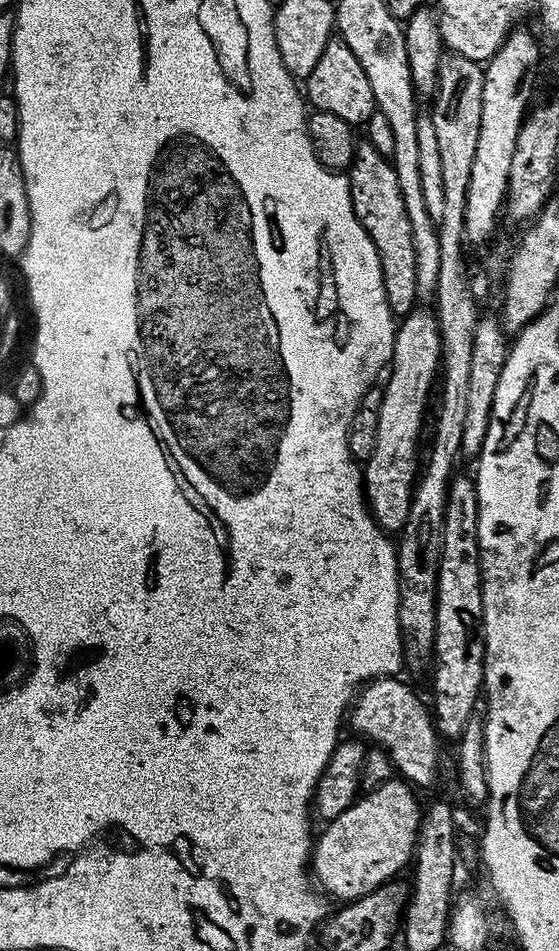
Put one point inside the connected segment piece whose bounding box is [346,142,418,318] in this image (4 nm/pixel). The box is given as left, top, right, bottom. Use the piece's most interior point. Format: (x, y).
(372, 179)

